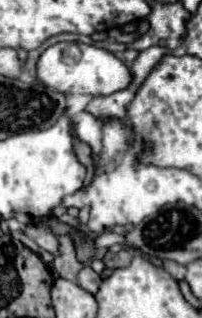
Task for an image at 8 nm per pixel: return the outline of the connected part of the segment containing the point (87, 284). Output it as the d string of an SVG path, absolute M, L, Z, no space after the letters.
M87 266L87 268L83 268L83 270L79 272L77 284L79 284L81 288L85 288L89 294L97 294L97 288L99 288L99 284L101 284L101 276L95 274L95 272Z

